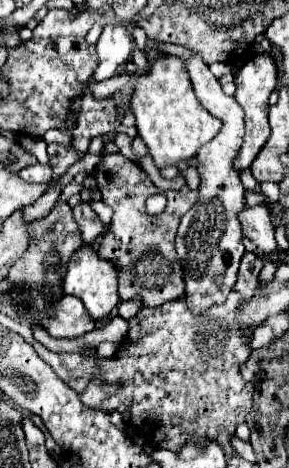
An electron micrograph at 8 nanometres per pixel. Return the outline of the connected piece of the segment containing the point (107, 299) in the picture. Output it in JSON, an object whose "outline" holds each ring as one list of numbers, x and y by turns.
{"outline":[[82,246,78,252,74,252,74,256,68,262,68,272,64,276,62,290,64,290,64,294,74,294,76,298,80,298,84,302,88,314,94,320,100,320,100,318,106,318,112,312,112,308,120,302,116,276,118,276,118,272,114,270,114,266,110,266,110,262,98,258,98,254,90,246]]}

